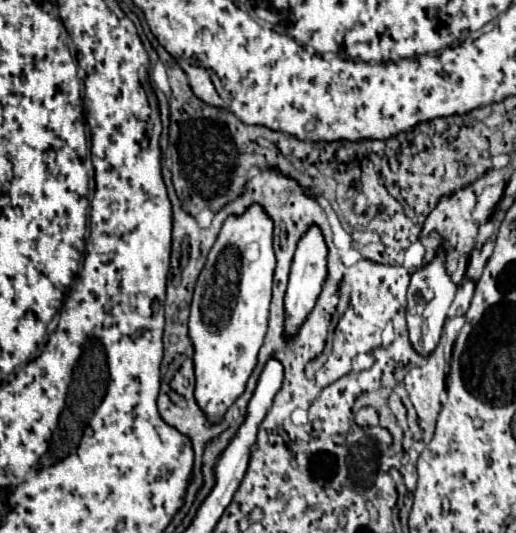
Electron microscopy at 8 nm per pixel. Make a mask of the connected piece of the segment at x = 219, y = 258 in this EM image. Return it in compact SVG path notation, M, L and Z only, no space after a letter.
M260 203L242 215L230 215L208 253L206 265L194 289L190 309L190 339L194 343L194 396L210 421L220 421L227 409L244 393L246 381L256 367L258 349L268 327L272 277L276 267L274 223Z

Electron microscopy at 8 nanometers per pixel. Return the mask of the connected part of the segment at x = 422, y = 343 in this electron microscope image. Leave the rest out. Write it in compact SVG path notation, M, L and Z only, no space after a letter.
M440 247L436 251L434 259L412 275L412 281L408 287L408 311L406 311L408 331L410 331L412 347L420 355L428 355L438 345L444 321L448 317L448 309L454 301L454 295L456 295L456 285L452 283L448 271L446 271L446 251L444 251L444 247Z

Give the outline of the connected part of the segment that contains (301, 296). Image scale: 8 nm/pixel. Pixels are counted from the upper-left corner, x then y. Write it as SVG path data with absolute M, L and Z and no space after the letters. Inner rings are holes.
M318 225L308 227L308 231L300 237L296 253L294 253L294 261L292 261L292 269L290 269L290 281L288 281L288 289L286 289L286 297L284 297L284 311L286 311L286 319L284 319L284 337L292 339L296 337L298 329L302 327L302 323L308 319L308 315L312 313L316 299L322 291L322 285L328 277L328 247L322 235L322 229Z

